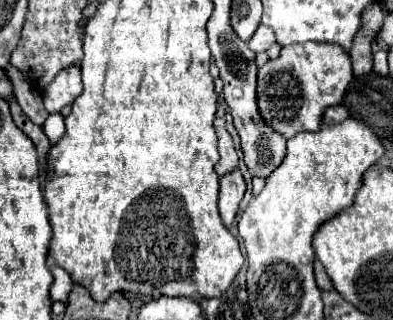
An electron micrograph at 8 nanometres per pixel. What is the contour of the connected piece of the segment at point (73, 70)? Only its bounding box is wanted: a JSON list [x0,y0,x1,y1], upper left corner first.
[42,65,82,113]

